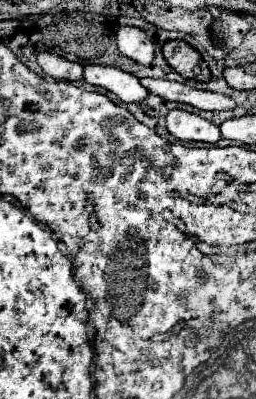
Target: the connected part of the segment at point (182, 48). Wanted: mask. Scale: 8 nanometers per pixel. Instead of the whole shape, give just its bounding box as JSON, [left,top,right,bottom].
[163,41,211,81]

